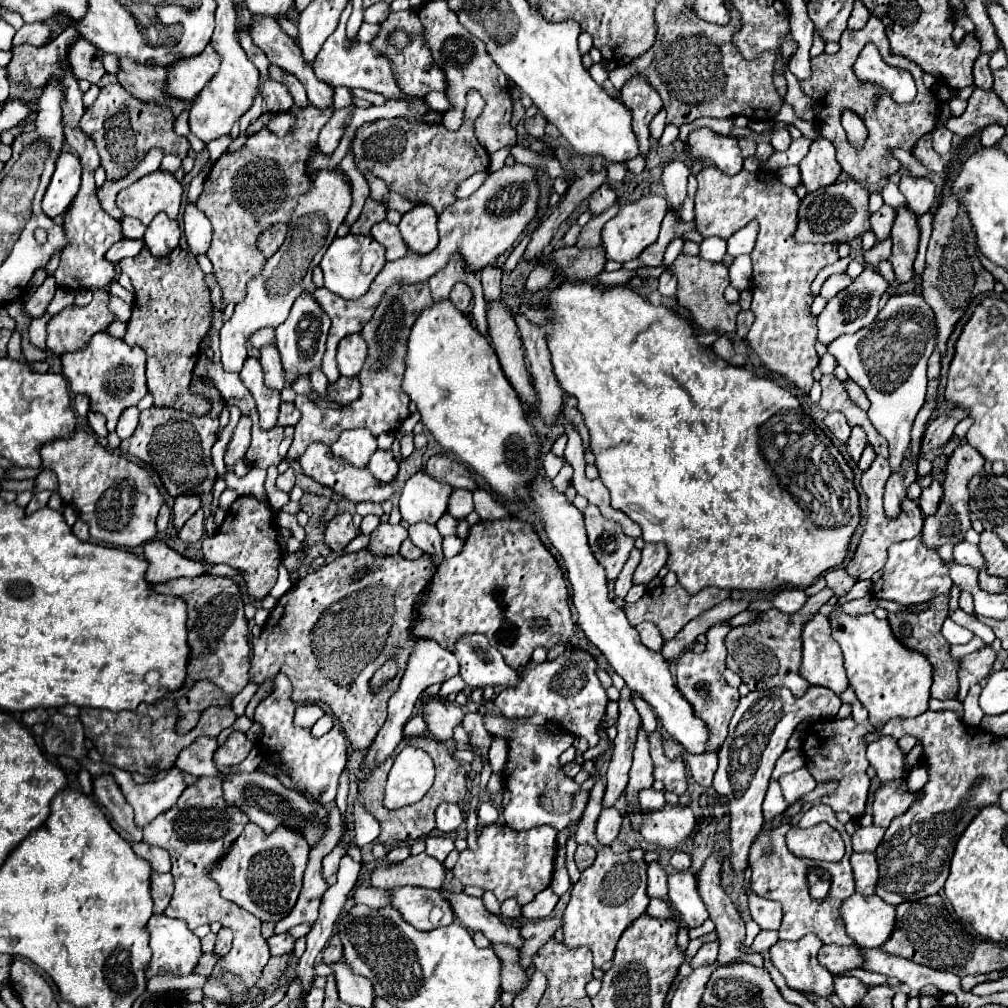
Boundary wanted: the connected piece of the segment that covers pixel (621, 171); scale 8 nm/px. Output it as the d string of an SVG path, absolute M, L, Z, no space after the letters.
M610 163L608 165L608 175L606 175L606 181L608 183L614 183L614 181L622 181L626 175L626 165L624 163Z

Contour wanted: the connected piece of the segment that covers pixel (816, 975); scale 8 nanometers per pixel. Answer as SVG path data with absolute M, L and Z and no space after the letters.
M806 935L798 941L778 941L770 947L770 961L784 975L790 989L828 995L832 993L832 973L818 963L822 945L816 935Z

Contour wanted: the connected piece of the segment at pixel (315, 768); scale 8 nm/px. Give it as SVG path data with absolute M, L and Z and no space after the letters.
M278 673L274 677L274 691L256 707L254 721L258 721L264 727L262 739L260 739L260 753L272 755L278 753L290 767L292 767L292 781L298 785L298 789L306 789L308 795L318 799L320 803L332 803L336 799L338 791L338 779L346 765L346 739L344 733L334 727L320 739L310 737L310 729L300 729L292 725L294 709L292 703L292 683L284 673Z

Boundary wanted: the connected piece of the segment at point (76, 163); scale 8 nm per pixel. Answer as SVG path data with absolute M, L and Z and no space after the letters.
M64 151L56 163L56 171L52 175L52 181L44 193L42 199L42 211L54 219L58 215L64 215L72 199L76 197L76 191L80 187L80 159L76 155Z

